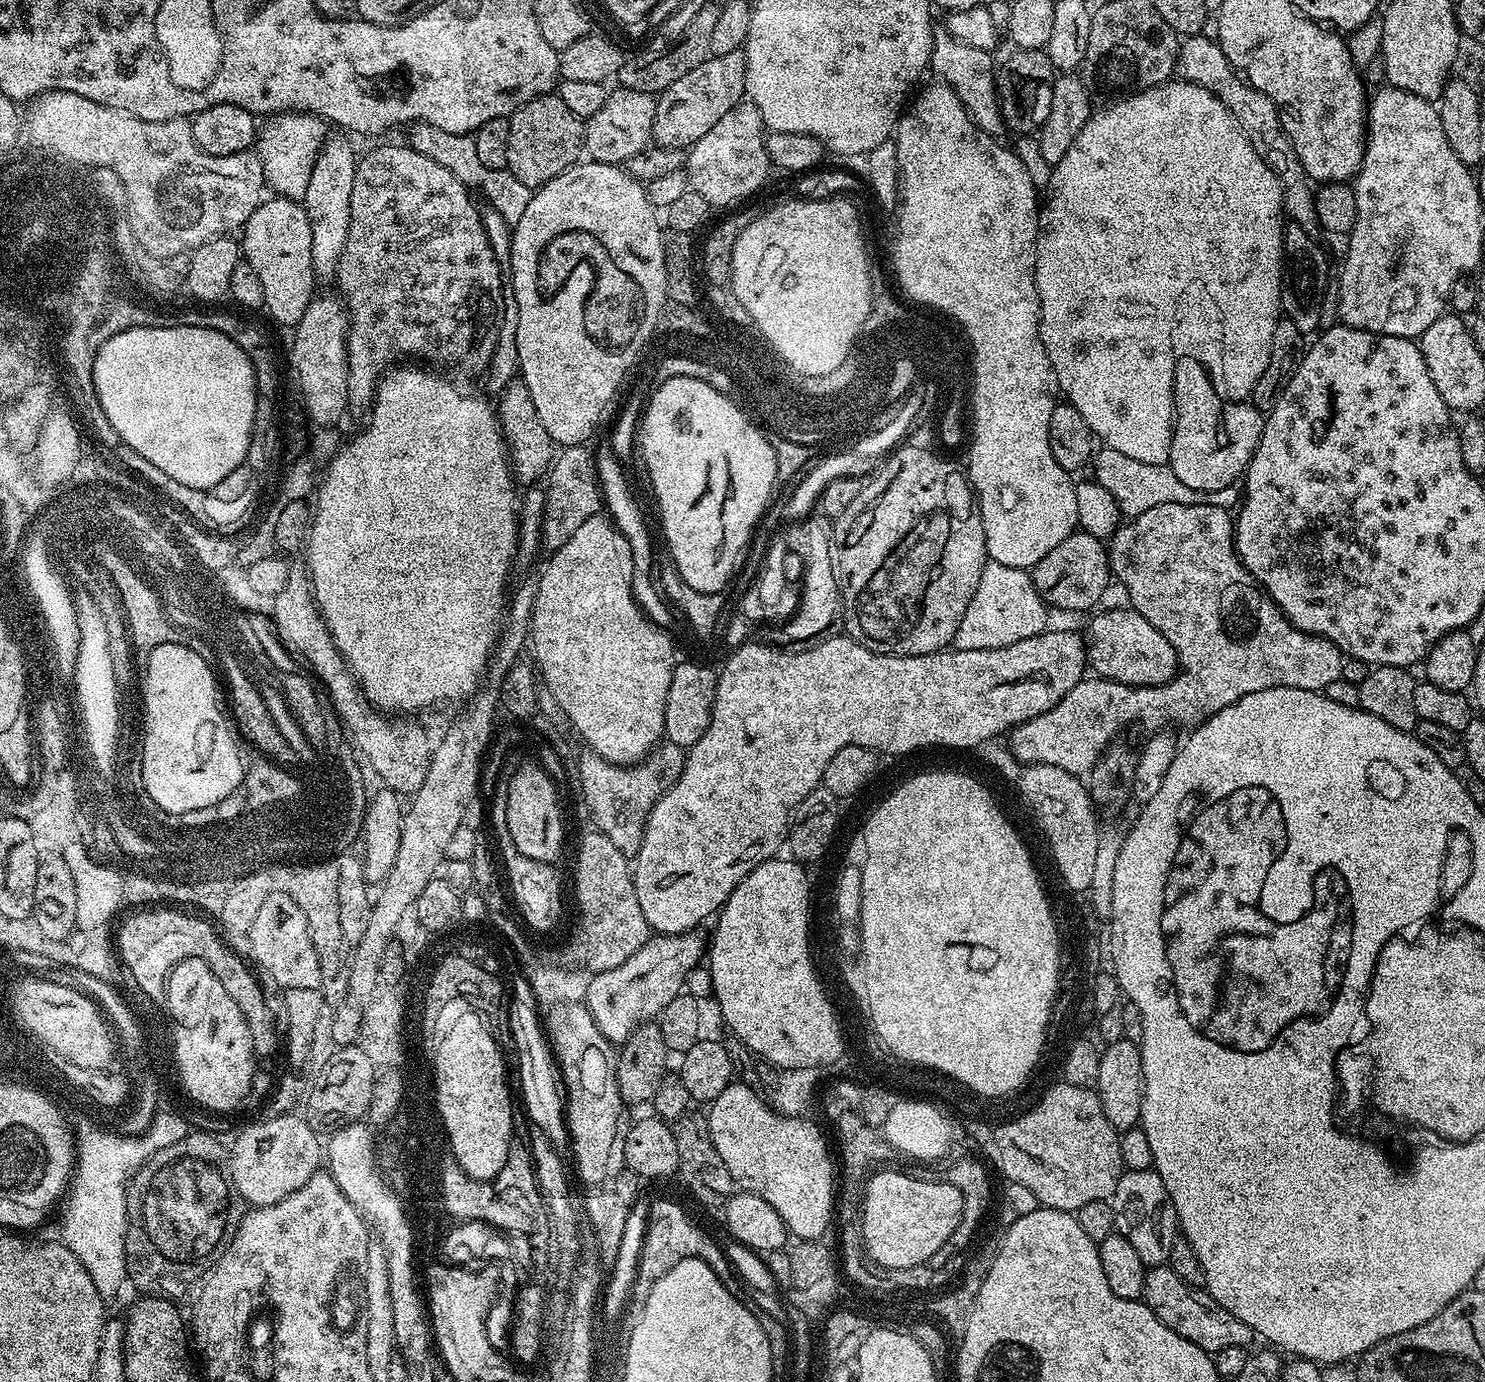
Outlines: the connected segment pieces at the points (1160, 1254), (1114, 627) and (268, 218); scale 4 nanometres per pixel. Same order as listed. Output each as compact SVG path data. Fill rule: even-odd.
M1155 1170L1125 1171L1110 1203L1116 1223L1115 1231L1124 1236L1130 1246L1134 1246L1138 1258L1142 1258L1148 1268L1167 1264L1170 1250L1178 1239L1178 1225L1172 1199L1170 1194L1166 1194L1166 1186L1162 1186L1159 1174Z
M1123 607L1112 608L1109 612L1097 611L1091 617L1092 625L1086 631L1091 671L1093 668L1097 677L1114 680L1121 686L1132 688L1151 688L1154 684L1164 684L1171 680L1178 671L1174 646L1170 646L1164 635L1154 630L1154 626L1146 622L1142 614L1132 611L1131 607Z
M283 198L271 199L260 203L245 222L242 229L242 256L250 262L250 266L254 266L262 281L263 311L269 312L280 324L295 326L310 306L314 297L312 286L316 284L316 276L311 268L310 223L303 203Z

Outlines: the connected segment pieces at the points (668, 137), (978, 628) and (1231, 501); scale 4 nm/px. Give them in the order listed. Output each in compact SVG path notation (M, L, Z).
M731 52L725 56L709 55L690 74L678 78L674 86L655 97L652 140L662 148L691 148L702 134L707 134L735 104L745 99L744 53Z
M989 562L982 570L982 578L978 581L978 590L974 590L974 598L970 598L970 606L966 606L966 614L962 614L955 647L962 650L1001 648L1022 642L1022 638L1034 638L1049 627L1047 611L1049 609L1025 569Z
M1101 447L1093 455L1090 461L1090 472L1093 472L1091 475L1094 480L1110 492L1121 513L1128 518L1146 514L1146 510L1154 510L1154 506L1166 506L1167 504L1205 504L1232 510L1239 505L1242 499L1241 489L1236 484L1209 492L1190 490L1190 486L1180 481L1178 474L1174 474L1174 470L1168 464L1138 462L1113 448Z

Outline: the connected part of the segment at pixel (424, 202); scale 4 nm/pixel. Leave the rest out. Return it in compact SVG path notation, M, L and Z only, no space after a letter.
M384 144L364 157L359 157L354 174L353 193L350 194L349 237L342 250L340 264L335 273L334 284L340 287L339 295L348 311L347 360L348 377L352 384L368 384L376 376L376 368L384 360L392 360L396 352L420 352L420 356L436 356L436 360L460 360L464 368L480 368L484 360L493 363L496 356L496 343L500 340L500 307L506 304L506 280L494 258L494 250L487 240L486 230L480 221L479 207L473 193L465 184L458 182L446 166L438 166L434 158L418 154L410 146Z

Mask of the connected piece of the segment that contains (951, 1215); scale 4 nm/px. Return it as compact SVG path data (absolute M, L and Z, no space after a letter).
M880 1172L863 1189L864 1245L887 1268L918 1268L945 1243L963 1216L962 1194L952 1185L915 1180L900 1172Z

